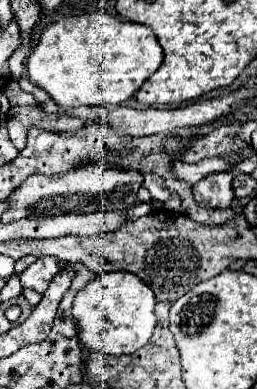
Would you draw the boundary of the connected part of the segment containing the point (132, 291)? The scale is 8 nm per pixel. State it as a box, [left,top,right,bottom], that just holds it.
[72,273,156,355]

